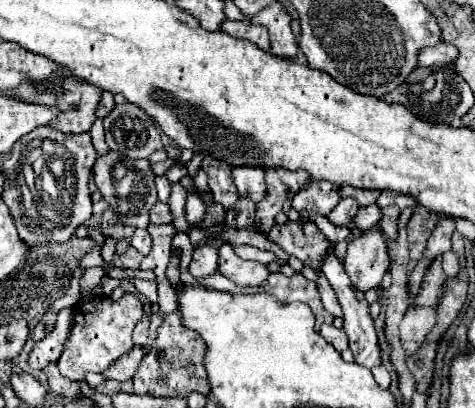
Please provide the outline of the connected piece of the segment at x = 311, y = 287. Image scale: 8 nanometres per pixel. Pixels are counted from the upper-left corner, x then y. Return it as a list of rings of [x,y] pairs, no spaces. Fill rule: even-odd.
[[[270,273],[268,281],[262,283],[260,291],[272,293],[276,295],[280,301],[302,301],[306,305],[310,305],[310,309],[316,315],[316,331],[322,323],[332,323],[332,315],[322,307],[320,301],[320,293],[314,281],[308,281],[304,275],[296,273],[292,277],[286,277],[282,273]]]

